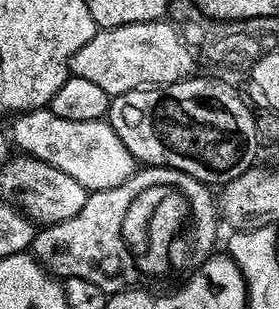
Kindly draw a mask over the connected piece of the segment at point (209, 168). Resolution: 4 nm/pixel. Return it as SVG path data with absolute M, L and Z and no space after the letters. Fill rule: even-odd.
M199 78L112 96L107 121L138 164L179 169L203 184L224 185L258 162L257 116L231 84Z

